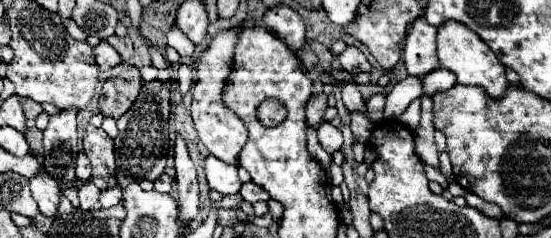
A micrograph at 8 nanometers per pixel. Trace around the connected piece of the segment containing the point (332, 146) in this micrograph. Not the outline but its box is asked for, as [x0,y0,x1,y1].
[318,121,342,153]

